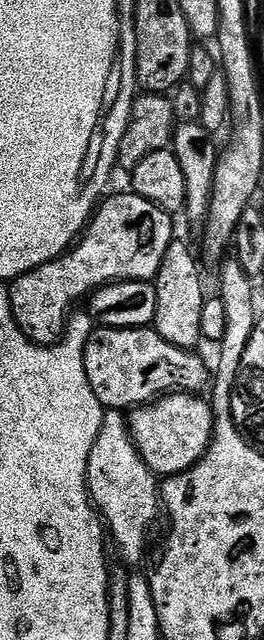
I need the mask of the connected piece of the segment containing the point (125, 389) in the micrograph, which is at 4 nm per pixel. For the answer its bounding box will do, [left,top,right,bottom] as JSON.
[84,328,212,412]

